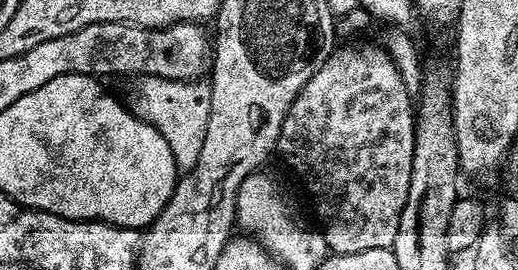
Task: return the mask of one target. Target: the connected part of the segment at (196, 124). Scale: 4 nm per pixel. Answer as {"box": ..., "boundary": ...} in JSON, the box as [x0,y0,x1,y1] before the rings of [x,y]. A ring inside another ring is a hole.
{"box":[133,76,211,174],"boundary":[[[143,76],[138,81],[139,97],[133,103],[134,111],[139,119],[151,124],[169,142],[169,154],[173,154],[173,162],[180,173],[186,174],[197,166],[197,157],[201,154],[201,146],[205,146],[205,126],[209,126],[209,98],[211,85],[207,82],[193,80],[166,80],[160,76]]]}

